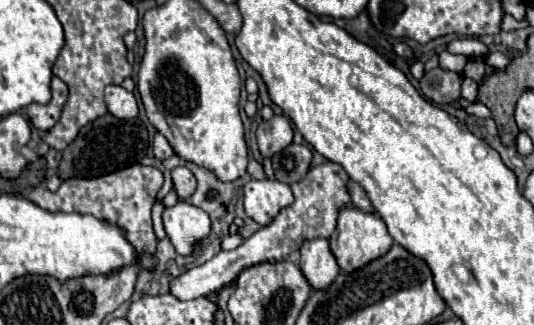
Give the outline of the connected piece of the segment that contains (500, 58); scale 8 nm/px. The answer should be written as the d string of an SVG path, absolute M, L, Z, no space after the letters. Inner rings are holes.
M494 51L494 53L490 53L490 55L488 55L486 63L488 63L492 69L506 69L506 67L508 67L508 63L510 63L510 59L508 59L504 53Z

